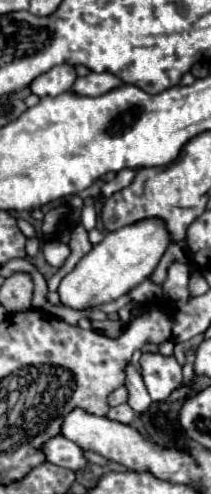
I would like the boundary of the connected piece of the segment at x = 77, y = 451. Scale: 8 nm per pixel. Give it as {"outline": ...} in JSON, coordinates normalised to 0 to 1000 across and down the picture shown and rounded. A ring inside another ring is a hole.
{"outline":[[[246,885],[246,893],[209,897],[209,925],[227,937],[313,945],[313,949],[398,949],[408,945],[408,929],[389,921],[389,909],[322,893],[313,885]]]}

